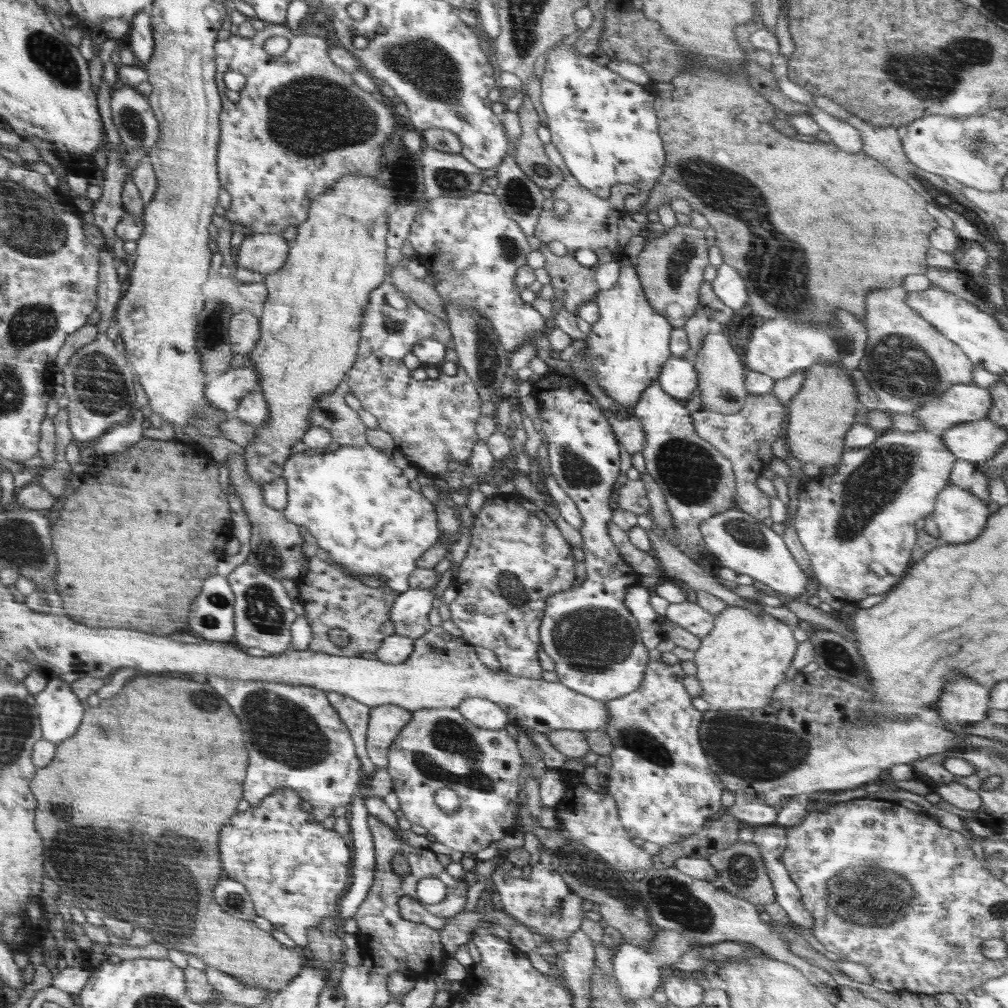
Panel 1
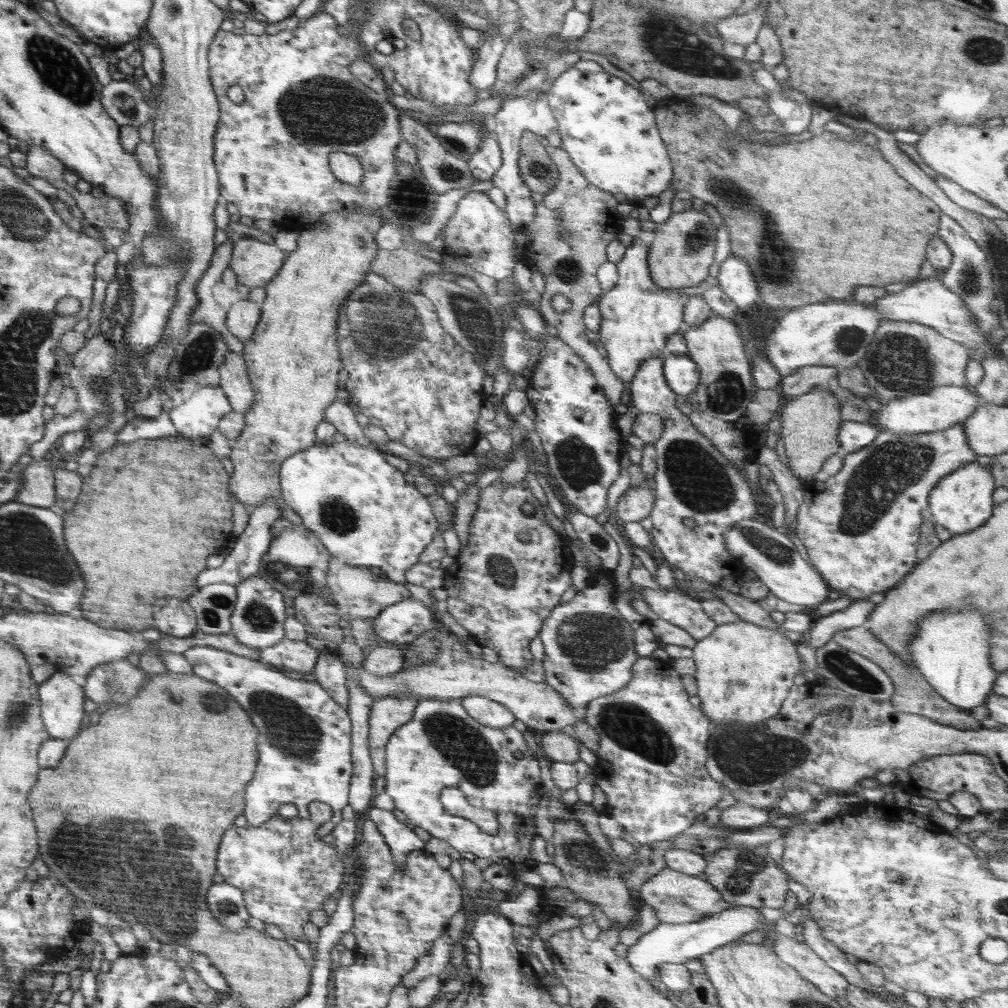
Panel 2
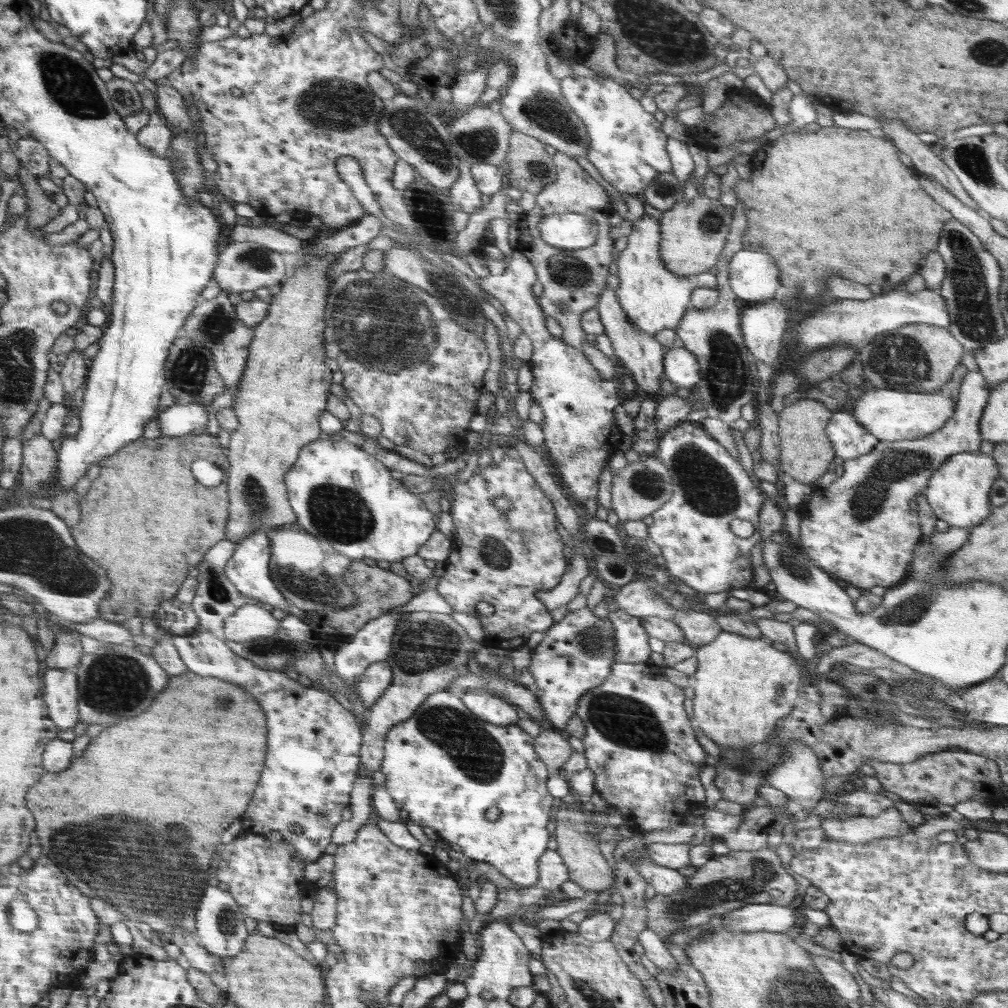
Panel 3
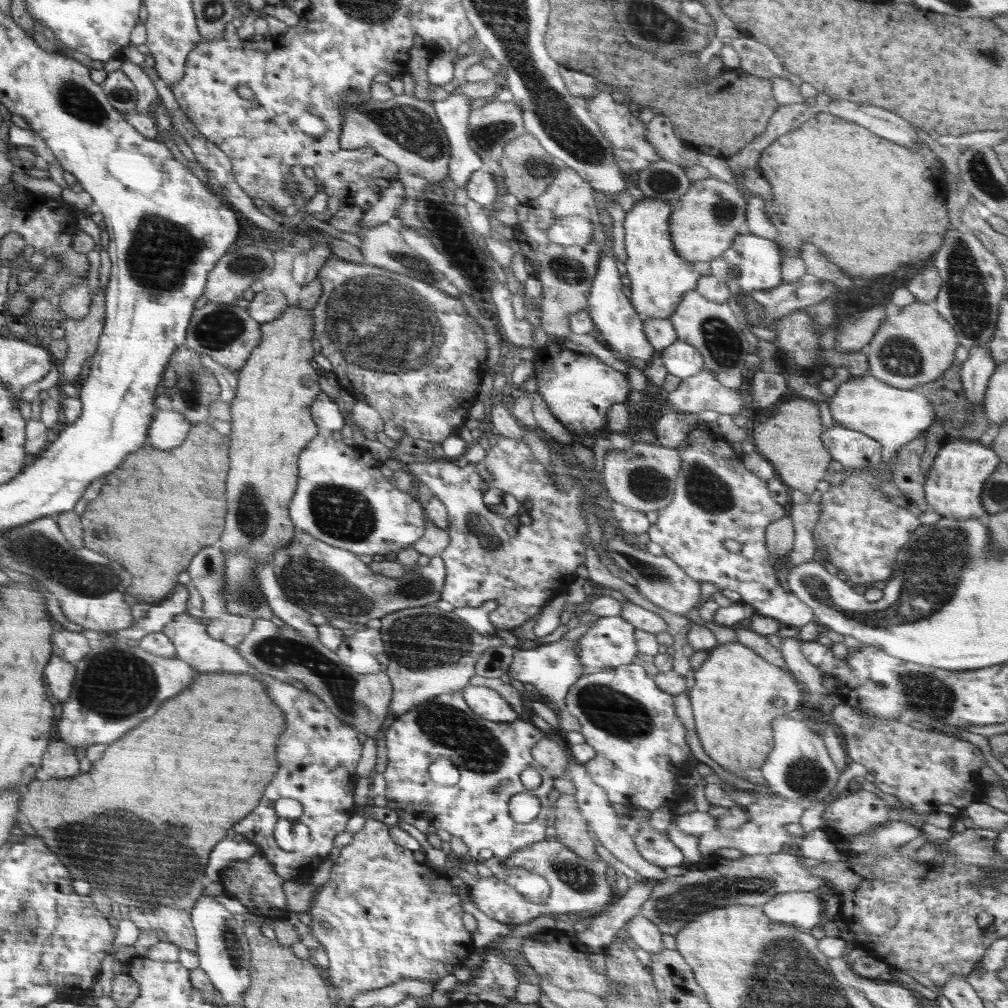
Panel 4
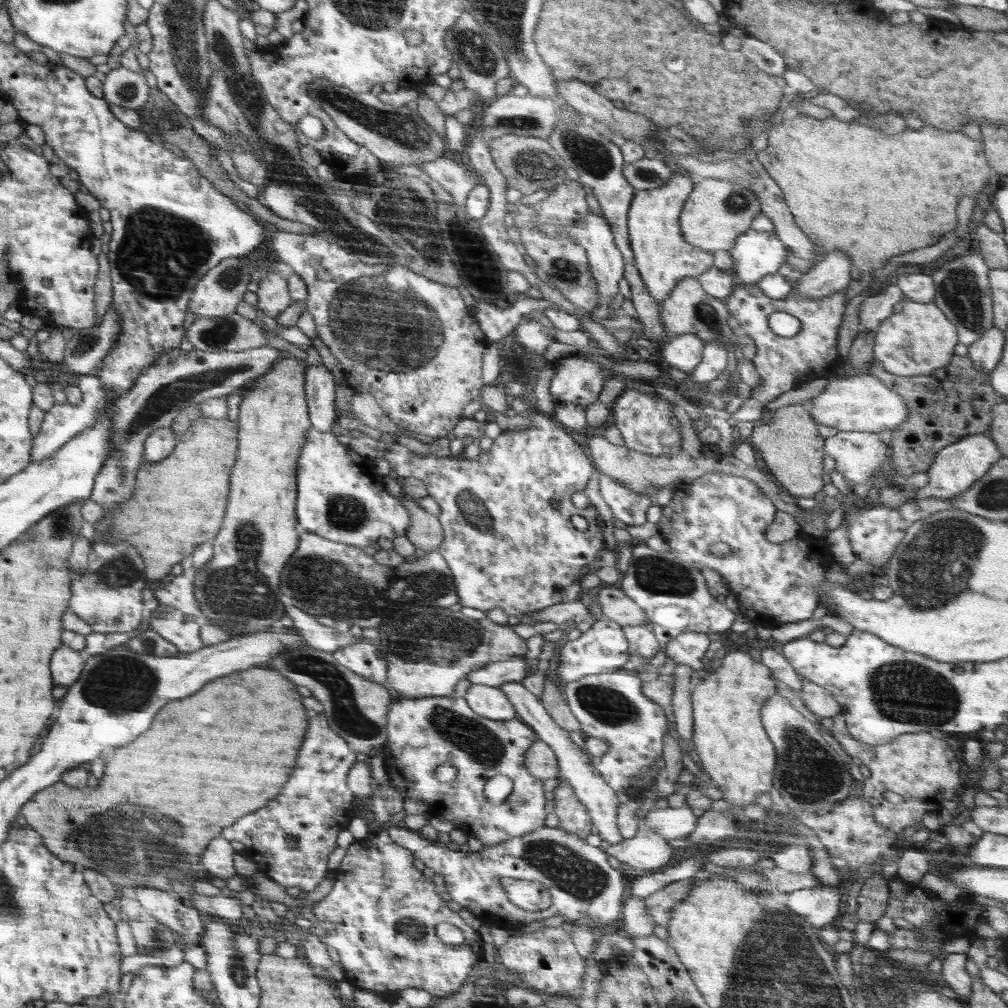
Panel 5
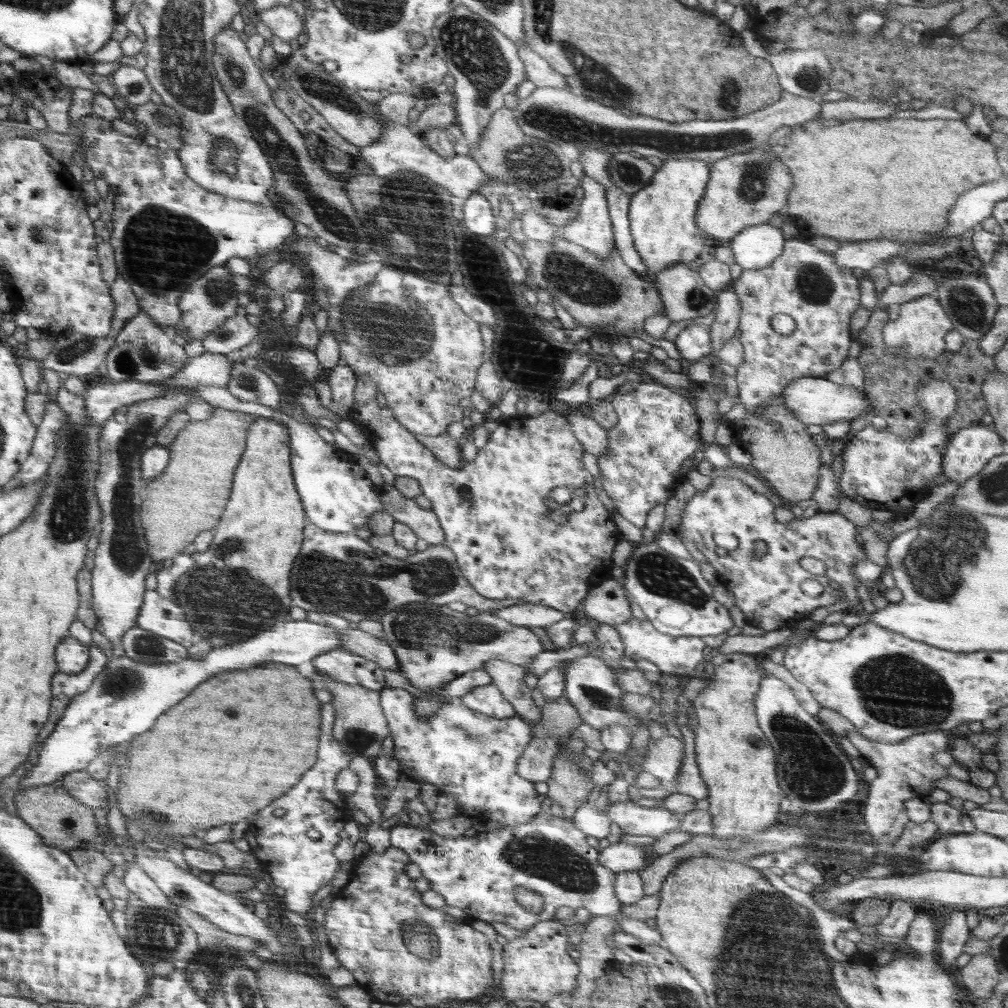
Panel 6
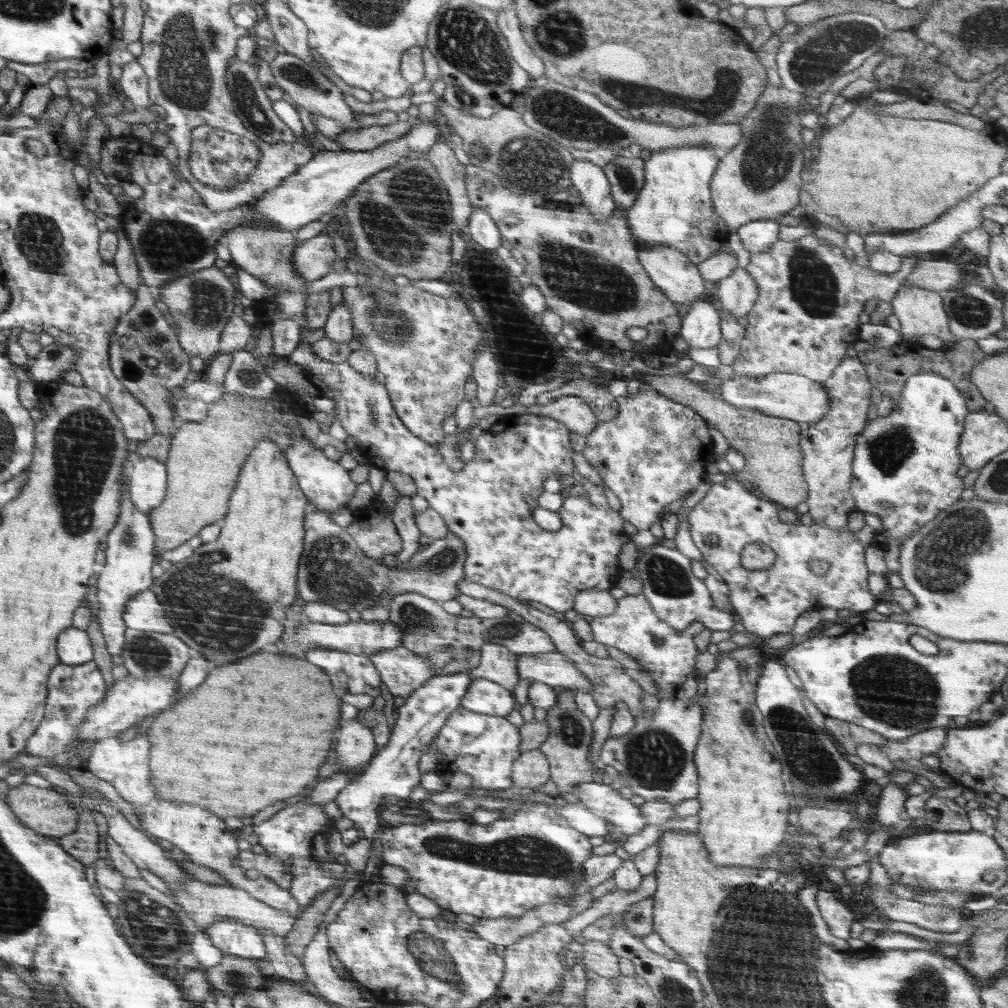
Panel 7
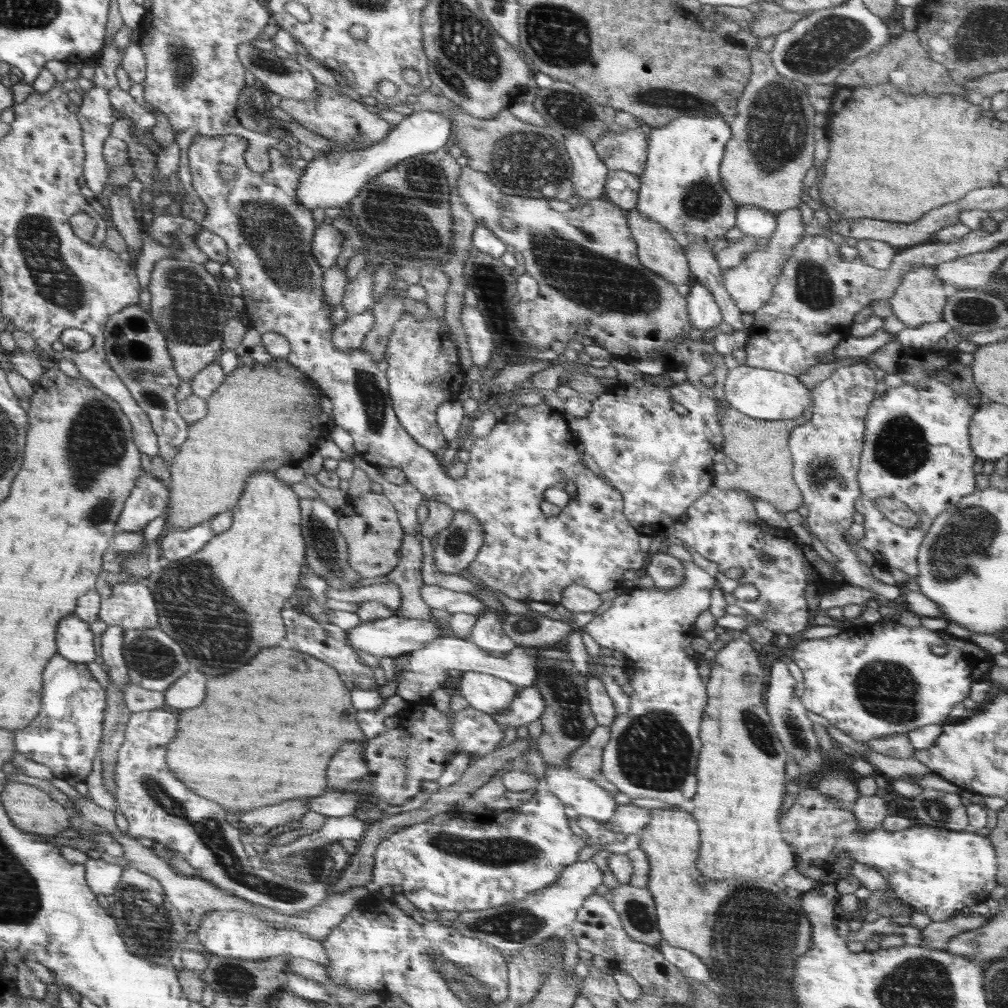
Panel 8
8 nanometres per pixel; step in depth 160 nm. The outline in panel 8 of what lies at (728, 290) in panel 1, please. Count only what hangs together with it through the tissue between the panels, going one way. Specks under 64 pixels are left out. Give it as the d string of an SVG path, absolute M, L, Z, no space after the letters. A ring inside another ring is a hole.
M742 206L737 210L735 226L744 235L757 239L768 238L777 225L775 215L765 208Z

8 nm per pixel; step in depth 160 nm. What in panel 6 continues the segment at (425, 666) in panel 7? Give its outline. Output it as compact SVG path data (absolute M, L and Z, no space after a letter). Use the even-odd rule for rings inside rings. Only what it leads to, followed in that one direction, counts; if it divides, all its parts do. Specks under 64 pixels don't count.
M359 628L339 630L341 648L375 662L384 670L401 672L394 649L384 638L377 638Z

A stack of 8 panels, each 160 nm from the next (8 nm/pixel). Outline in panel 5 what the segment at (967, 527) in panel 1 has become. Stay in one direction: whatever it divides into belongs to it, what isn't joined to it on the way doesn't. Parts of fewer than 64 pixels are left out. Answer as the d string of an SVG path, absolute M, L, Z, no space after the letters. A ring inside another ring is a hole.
M984 433L965 436L958 442L939 450L927 471L928 484L917 490L915 498L953 499L962 492L966 492L976 480L980 480L990 470L992 464L996 464L1002 458L1003 455L991 437L984 435Z

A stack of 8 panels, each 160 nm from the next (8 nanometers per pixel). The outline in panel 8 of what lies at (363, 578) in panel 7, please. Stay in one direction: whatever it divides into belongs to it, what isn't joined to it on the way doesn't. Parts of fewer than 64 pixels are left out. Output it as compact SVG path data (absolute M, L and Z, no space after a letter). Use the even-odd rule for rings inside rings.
M302 498L300 505L301 532L308 545L306 562L308 562L310 571L314 571L318 576L323 576L322 578L326 580L326 590L329 587L339 591L350 590L370 583L351 569L350 549L343 534L338 532L340 518L334 514L334 510L330 506L326 506L320 498ZM455 512L452 522L433 541L434 562L442 572L458 574L484 546L485 530L470 512Z

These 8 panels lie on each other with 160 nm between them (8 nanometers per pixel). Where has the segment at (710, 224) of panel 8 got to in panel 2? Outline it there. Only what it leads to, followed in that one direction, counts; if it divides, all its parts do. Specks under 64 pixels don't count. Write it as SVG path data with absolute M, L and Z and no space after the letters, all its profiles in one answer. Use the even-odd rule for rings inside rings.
M636 238L633 244L627 248L624 257L616 263L618 280L609 291L603 295L596 302L599 308L602 320L600 323L599 333L601 337L602 346L608 352L606 360L610 365L611 371L624 383L626 386L631 383L635 377L635 372L646 359L652 357L665 358L663 348L670 335L681 332L683 327L683 310L686 299L694 295L704 297L704 300L711 306L712 314L725 318L735 320L736 316L740 318L740 314L736 314L737 306L732 302L732 299L722 290L719 280L716 277L706 277L698 286L688 287L683 289L670 289L659 287L654 284L649 273L648 266L648 245L642 239Z

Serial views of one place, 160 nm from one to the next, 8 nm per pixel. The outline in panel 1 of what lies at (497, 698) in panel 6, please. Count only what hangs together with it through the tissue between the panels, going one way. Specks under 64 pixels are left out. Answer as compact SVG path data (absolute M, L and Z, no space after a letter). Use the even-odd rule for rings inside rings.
M485 698L465 699L459 706L459 711L466 720L478 726L478 728L500 731L508 726L509 715L501 705Z

